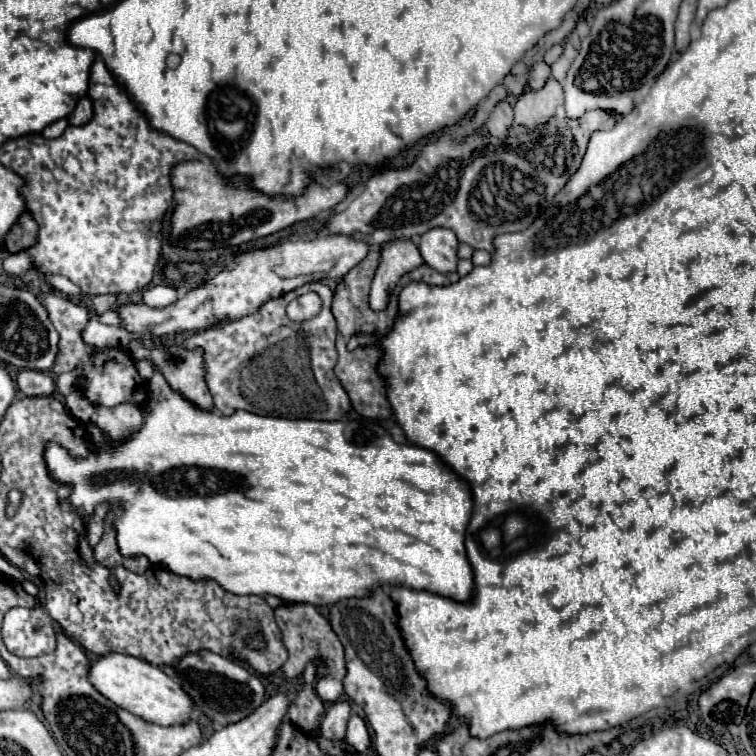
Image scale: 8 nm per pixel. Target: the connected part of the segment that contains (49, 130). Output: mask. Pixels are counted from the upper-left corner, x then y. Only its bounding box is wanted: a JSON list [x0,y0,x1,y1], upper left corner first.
[42,118,68,138]

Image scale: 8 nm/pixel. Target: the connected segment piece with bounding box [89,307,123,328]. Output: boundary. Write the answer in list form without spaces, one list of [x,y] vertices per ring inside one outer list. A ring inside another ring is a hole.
[[[92,307],[89,308],[89,312],[93,316],[95,316],[97,320],[100,320],[100,322],[104,324],[123,328],[122,320],[120,320],[118,313],[113,309],[109,310],[108,312],[105,312],[101,316],[96,316],[96,312],[94,312],[94,309]]]

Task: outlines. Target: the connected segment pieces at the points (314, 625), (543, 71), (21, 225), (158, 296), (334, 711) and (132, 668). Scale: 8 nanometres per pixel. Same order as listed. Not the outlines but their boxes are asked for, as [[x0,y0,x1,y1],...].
[[276,604,344,678],[528,62,552,90],[4,212,38,252],[142,284,176,308],[320,702,350,742],[88,654,194,726]]

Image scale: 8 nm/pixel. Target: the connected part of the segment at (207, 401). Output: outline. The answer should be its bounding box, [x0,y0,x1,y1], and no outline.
[130,340,214,410]

